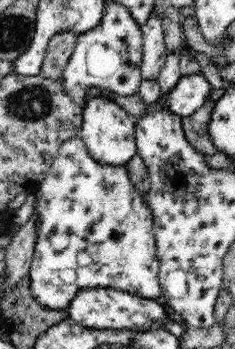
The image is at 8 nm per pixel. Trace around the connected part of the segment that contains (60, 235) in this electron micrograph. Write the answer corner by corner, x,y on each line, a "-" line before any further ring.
80,136
64,141
46,178
38,184
35,212
37,230
34,258
29,270
33,298
50,310
67,310
72,298
88,288
116,289
153,301
162,301
153,214
147,195
132,186
126,166
100,164
88,153

